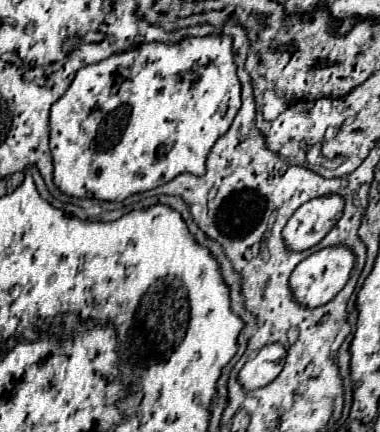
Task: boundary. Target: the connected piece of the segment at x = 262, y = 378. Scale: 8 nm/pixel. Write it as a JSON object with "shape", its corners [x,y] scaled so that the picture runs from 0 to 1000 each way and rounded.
{"shape":[[[708,796],[687,806],[682,819],[650,833],[645,847],[634,852],[629,861],[634,898],[661,907],[718,884],[750,843],[750,824],[755,824],[755,810],[745,796]]]}

